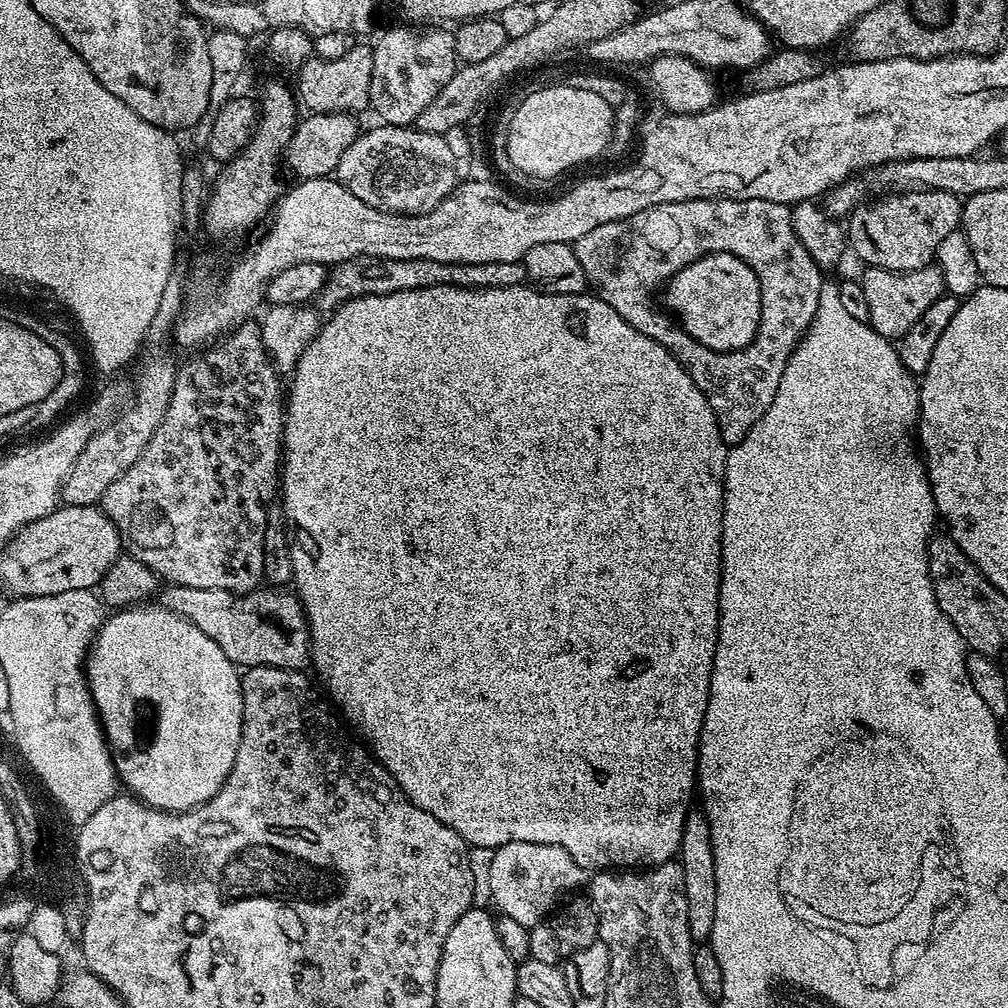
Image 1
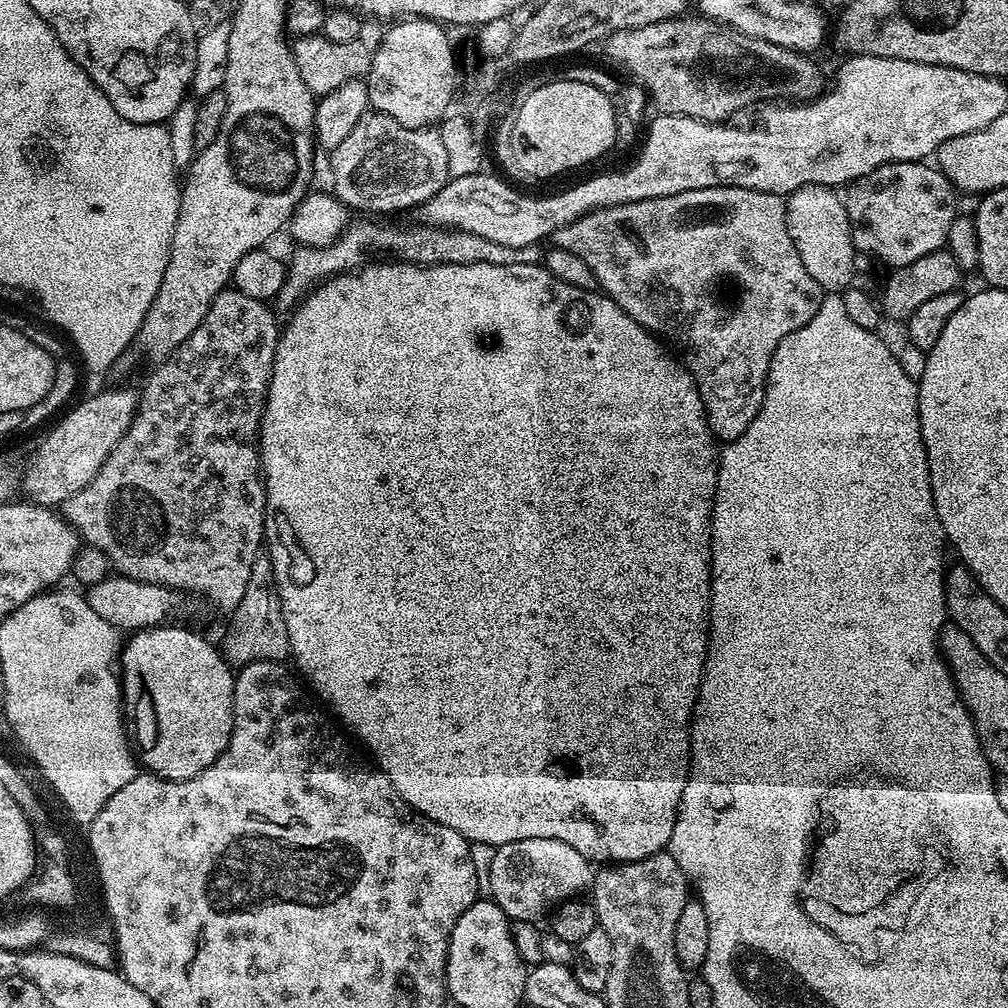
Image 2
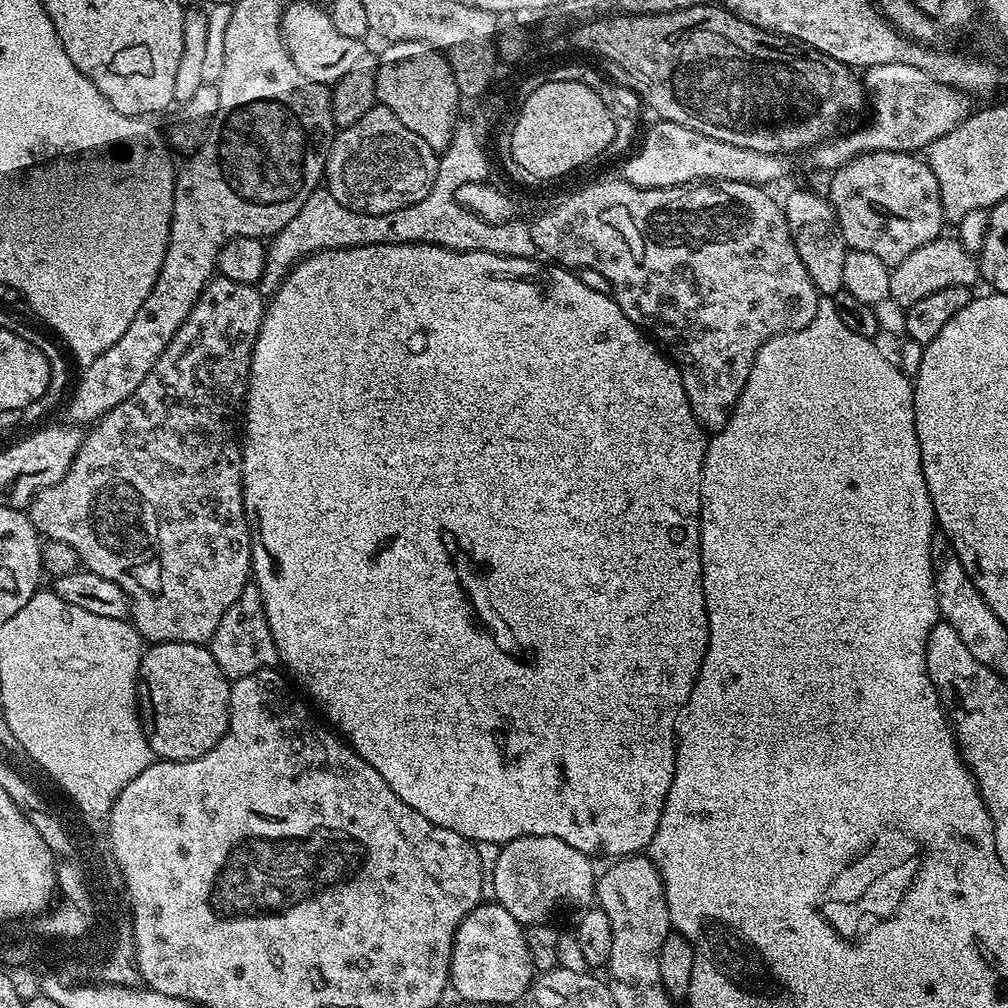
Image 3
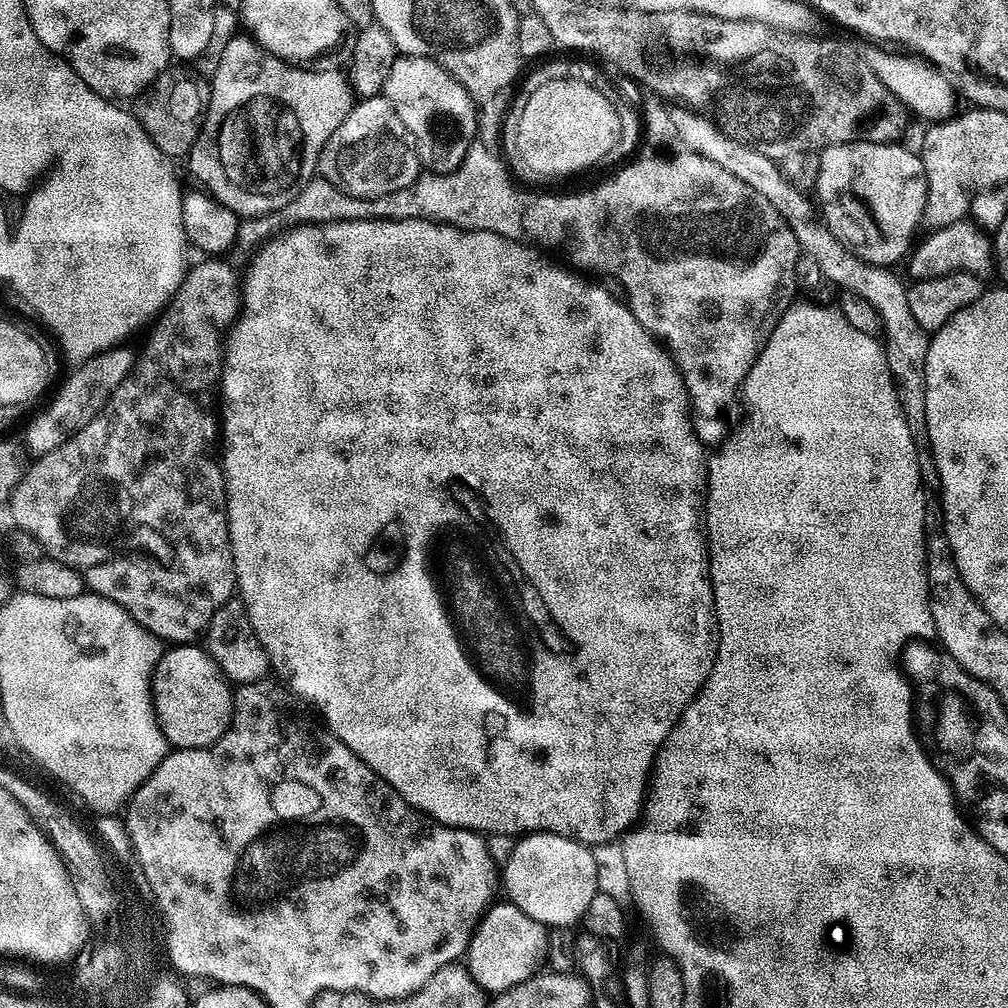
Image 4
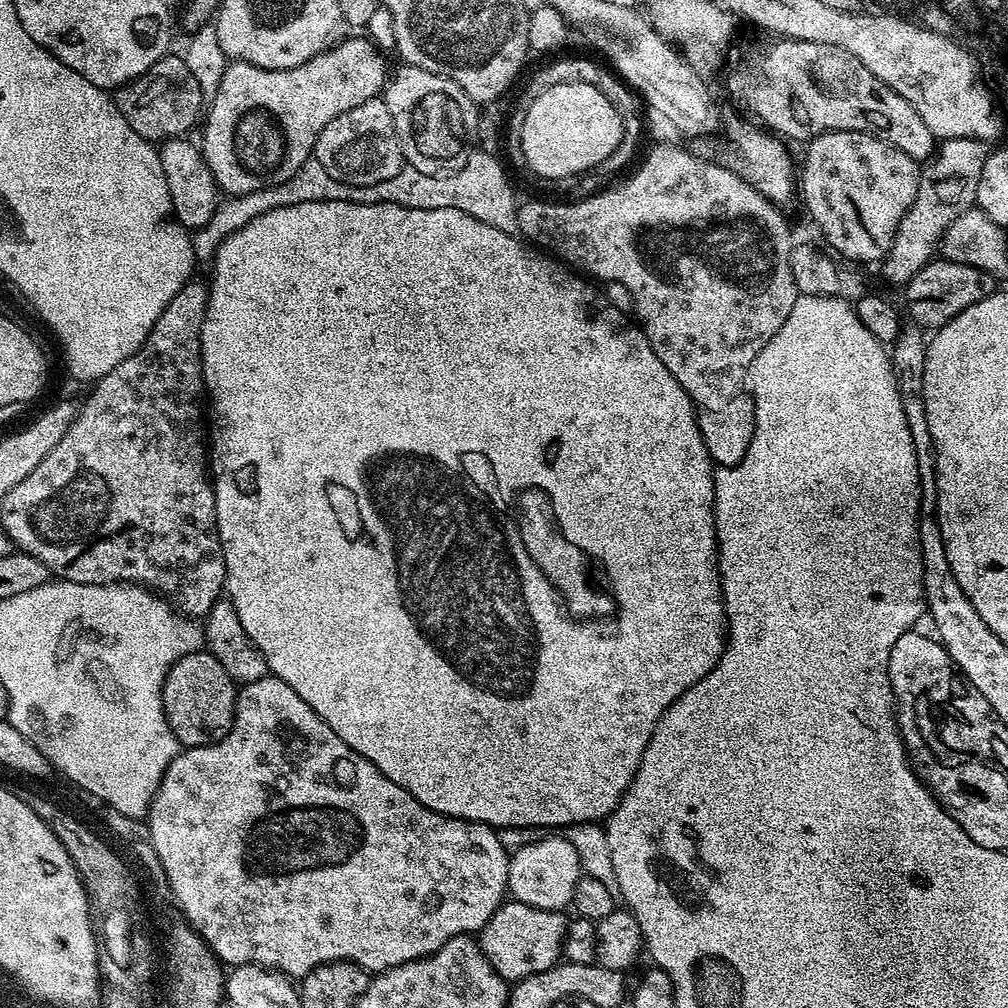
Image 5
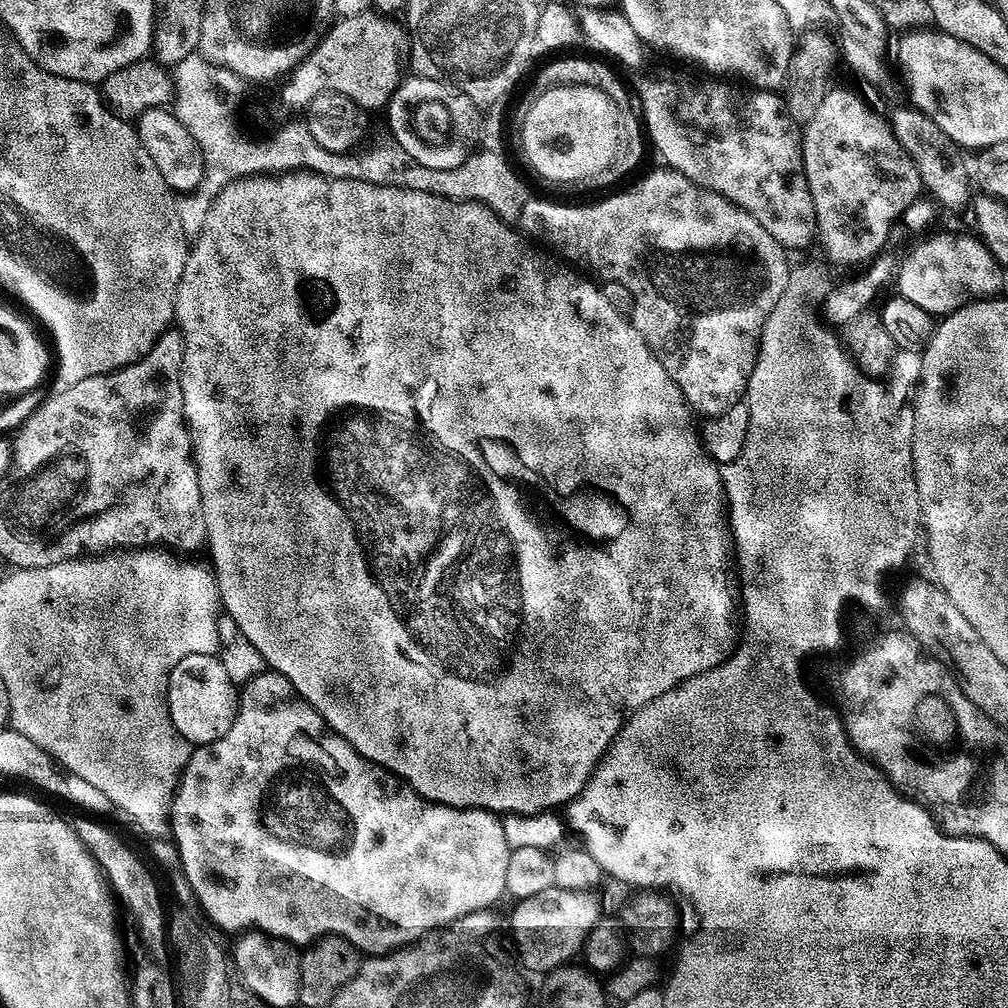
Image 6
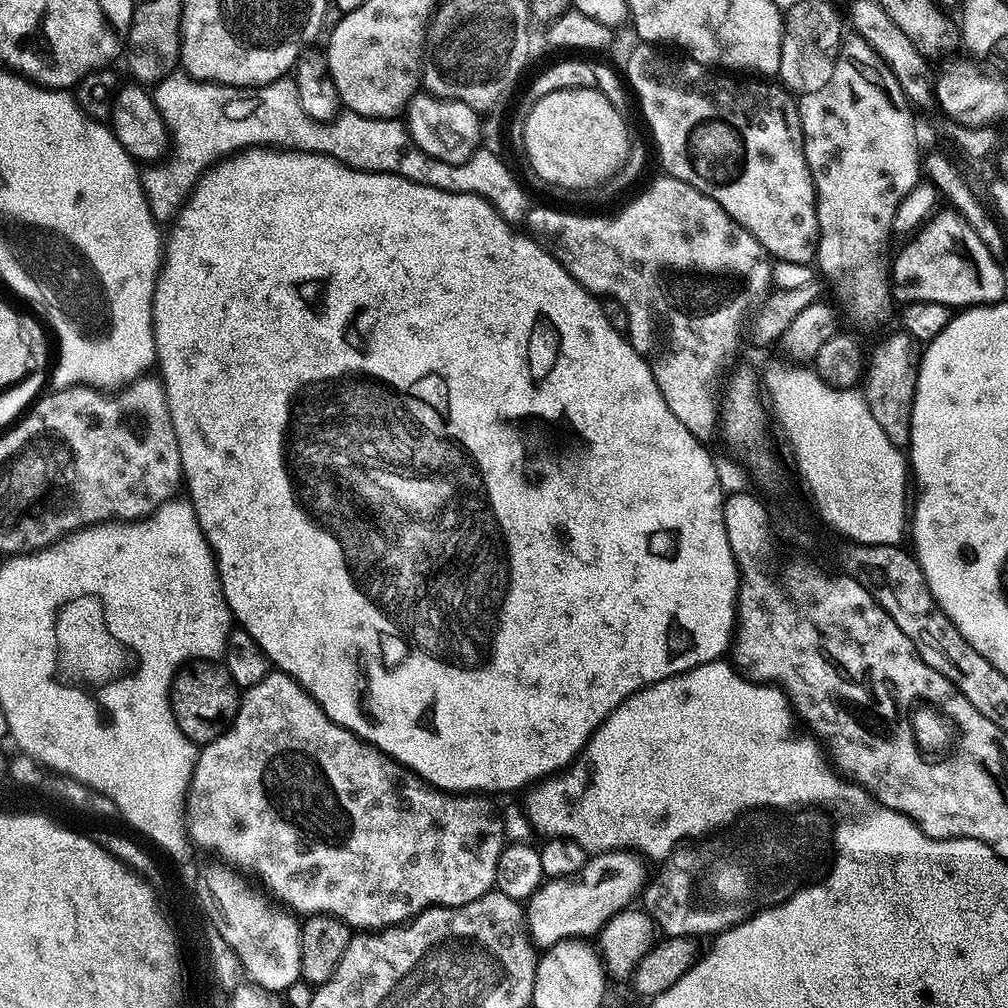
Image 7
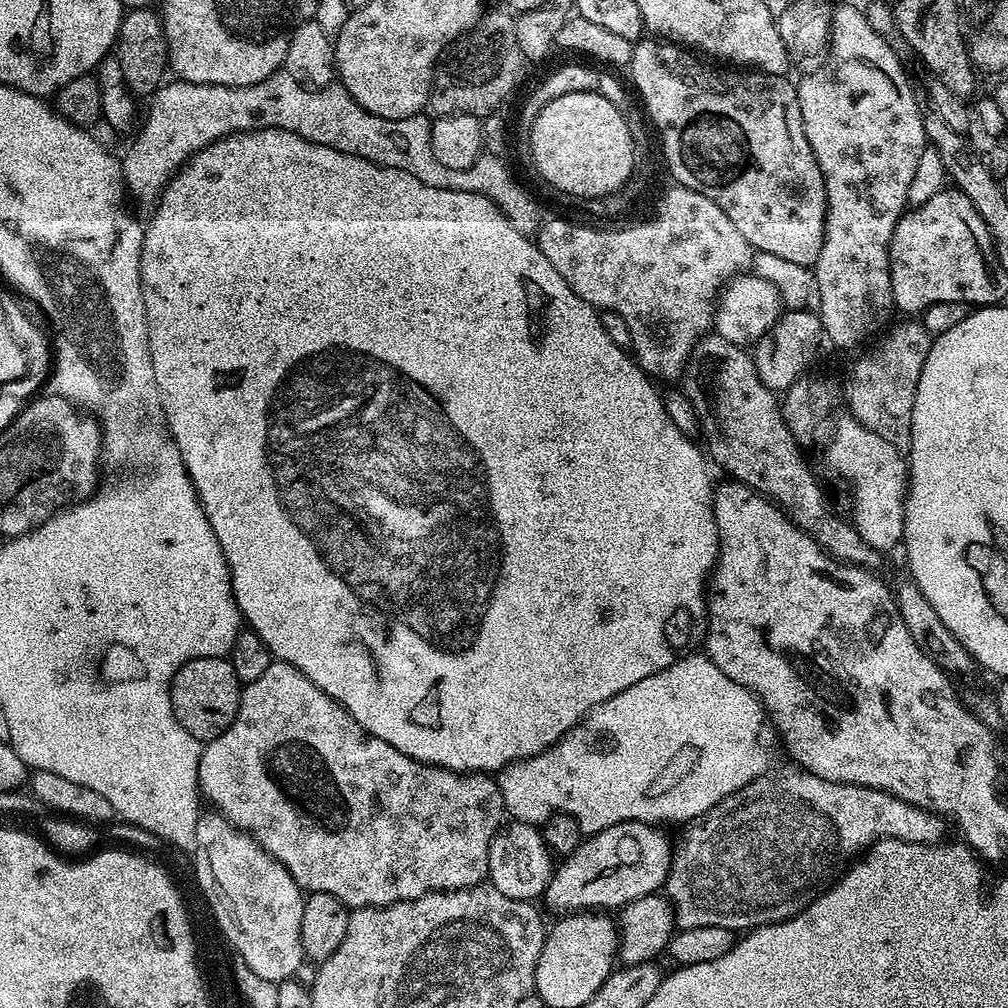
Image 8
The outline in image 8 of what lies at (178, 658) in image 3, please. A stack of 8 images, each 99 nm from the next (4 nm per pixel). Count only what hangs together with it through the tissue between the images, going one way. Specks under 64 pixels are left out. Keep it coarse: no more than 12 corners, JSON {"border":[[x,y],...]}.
{"border":[[220,654],[181,663],[170,702],[195,740],[234,722],[242,685]]}

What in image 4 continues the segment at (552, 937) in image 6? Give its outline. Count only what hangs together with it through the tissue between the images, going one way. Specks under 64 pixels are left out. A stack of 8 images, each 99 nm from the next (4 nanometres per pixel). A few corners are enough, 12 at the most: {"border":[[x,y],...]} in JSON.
{"border":[[511,902],[472,930],[468,973],[488,994],[537,975],[549,929]]}

